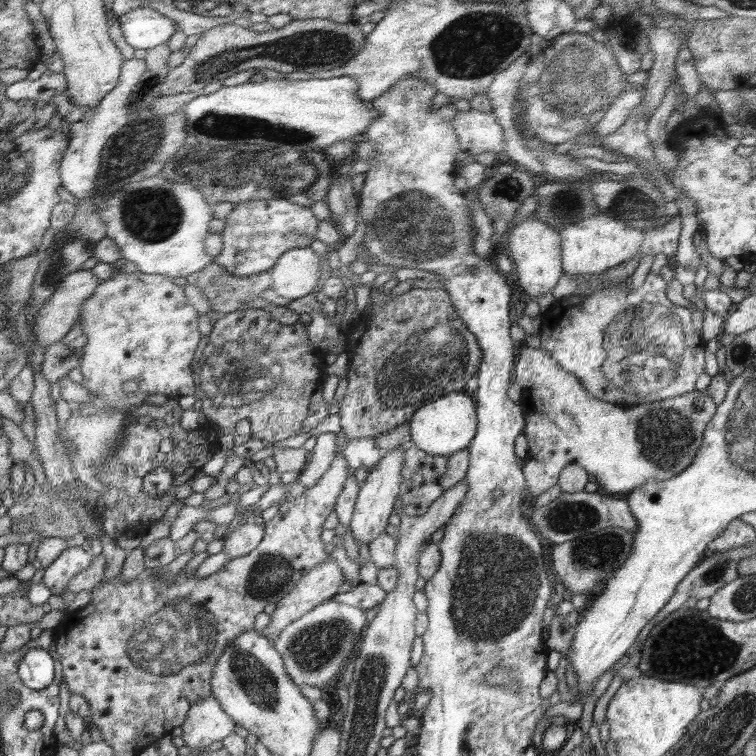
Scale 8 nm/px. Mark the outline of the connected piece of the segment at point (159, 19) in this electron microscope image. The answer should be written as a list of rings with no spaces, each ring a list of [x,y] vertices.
[[[149,7],[132,8],[117,18],[126,43],[135,50],[149,50],[165,44],[175,34],[176,22]]]

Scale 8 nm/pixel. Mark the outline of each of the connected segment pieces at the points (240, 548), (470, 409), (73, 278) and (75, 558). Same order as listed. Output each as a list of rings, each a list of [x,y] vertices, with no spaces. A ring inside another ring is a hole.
[[[258,520],[244,522],[224,540],[224,554],[228,554],[230,560],[241,558],[255,551],[264,540],[265,526],[258,526]]]
[[[449,392],[438,400],[420,407],[410,419],[411,444],[432,456],[455,455],[467,450],[476,432],[476,404],[464,392]]]
[[[78,270],[64,277],[64,280],[55,288],[54,294],[48,300],[46,306],[39,312],[34,324],[33,334],[38,333],[39,344],[46,349],[51,344],[62,340],[74,325],[83,316],[83,304],[95,294],[101,279],[89,270]]]
[[[81,547],[64,550],[58,560],[54,560],[50,566],[44,568],[42,583],[50,589],[52,595],[64,593],[68,584],[77,575],[90,568],[90,554],[84,552]]]

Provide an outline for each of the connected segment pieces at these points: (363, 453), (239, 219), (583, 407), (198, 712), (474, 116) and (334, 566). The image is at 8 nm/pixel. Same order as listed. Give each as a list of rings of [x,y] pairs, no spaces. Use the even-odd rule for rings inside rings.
[[[337,433],[338,452],[345,456],[348,466],[356,471],[358,468],[374,468],[382,460],[385,451],[378,447],[375,438],[351,438],[347,440],[341,433]]]
[[[280,197],[250,200],[234,205],[221,232],[223,250],[214,257],[215,262],[231,275],[252,276],[271,271],[285,252],[294,248],[308,248],[317,239],[320,216],[312,212],[312,207]]]
[[[525,344],[516,356],[515,381],[522,386],[519,403],[526,409],[524,436],[529,447],[523,469],[531,496],[540,496],[556,486],[559,475],[572,464],[577,464],[591,473],[596,478],[599,491],[622,498],[626,498],[649,480],[672,478],[691,466],[699,448],[703,446],[703,432],[718,410],[715,401],[705,394],[703,389],[637,406],[610,404],[592,396],[579,377],[562,369],[551,353],[542,347],[532,348]]]
[[[209,696],[191,706],[186,722],[182,723],[182,740],[188,748],[206,748],[223,741],[234,727],[235,721],[216,697]]]
[[[470,108],[467,112],[459,112],[450,124],[459,135],[464,155],[495,152],[500,159],[504,159],[505,138],[502,126],[493,113],[482,113]]]
[[[329,559],[320,564],[296,584],[290,595],[276,604],[276,609],[270,617],[270,624],[263,630],[263,634],[274,642],[291,622],[310,612],[314,607],[329,601],[337,594],[337,588],[344,583],[342,569],[336,560]]]

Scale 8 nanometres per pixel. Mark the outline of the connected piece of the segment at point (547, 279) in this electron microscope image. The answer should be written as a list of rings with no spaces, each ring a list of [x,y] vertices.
[[[530,217],[520,225],[511,225],[507,231],[507,250],[516,264],[518,288],[534,299],[554,289],[562,276],[562,237],[555,228],[544,220]]]

